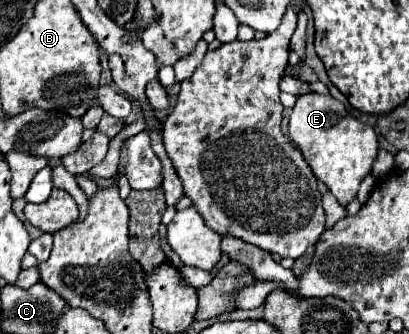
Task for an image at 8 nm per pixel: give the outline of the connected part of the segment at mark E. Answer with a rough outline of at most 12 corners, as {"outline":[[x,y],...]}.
{"outline":[[331,94],[299,96],[289,136],[343,206],[379,150]]}

